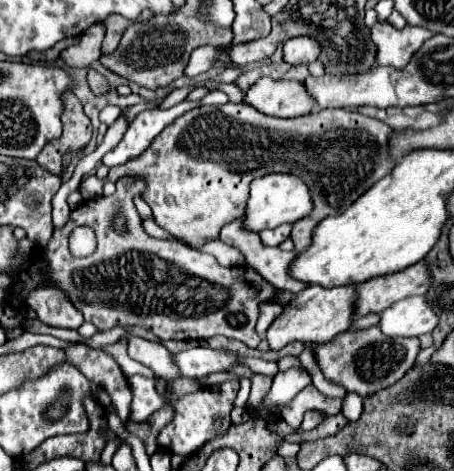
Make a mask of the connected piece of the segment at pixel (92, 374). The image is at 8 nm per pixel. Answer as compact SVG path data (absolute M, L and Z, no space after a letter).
M81 341L65 347L65 353L67 363L81 369L87 379L99 381L99 385L109 393L121 421L127 421L131 407L131 387L127 385L127 377L115 363L115 359L99 349L91 349L87 343Z

